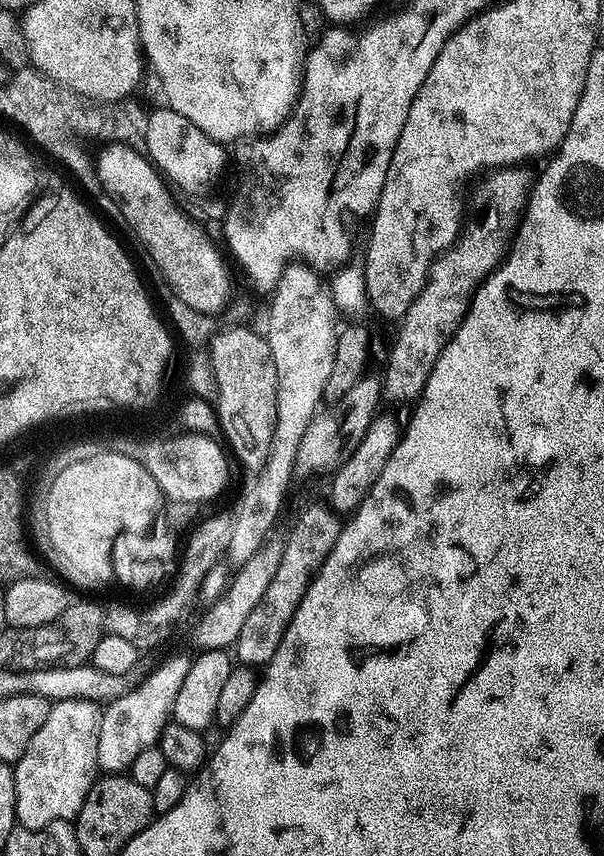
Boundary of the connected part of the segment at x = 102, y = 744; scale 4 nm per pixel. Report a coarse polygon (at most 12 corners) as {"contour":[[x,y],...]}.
{"contour":[[191,655],[166,657],[101,711],[98,762],[159,745]]}

